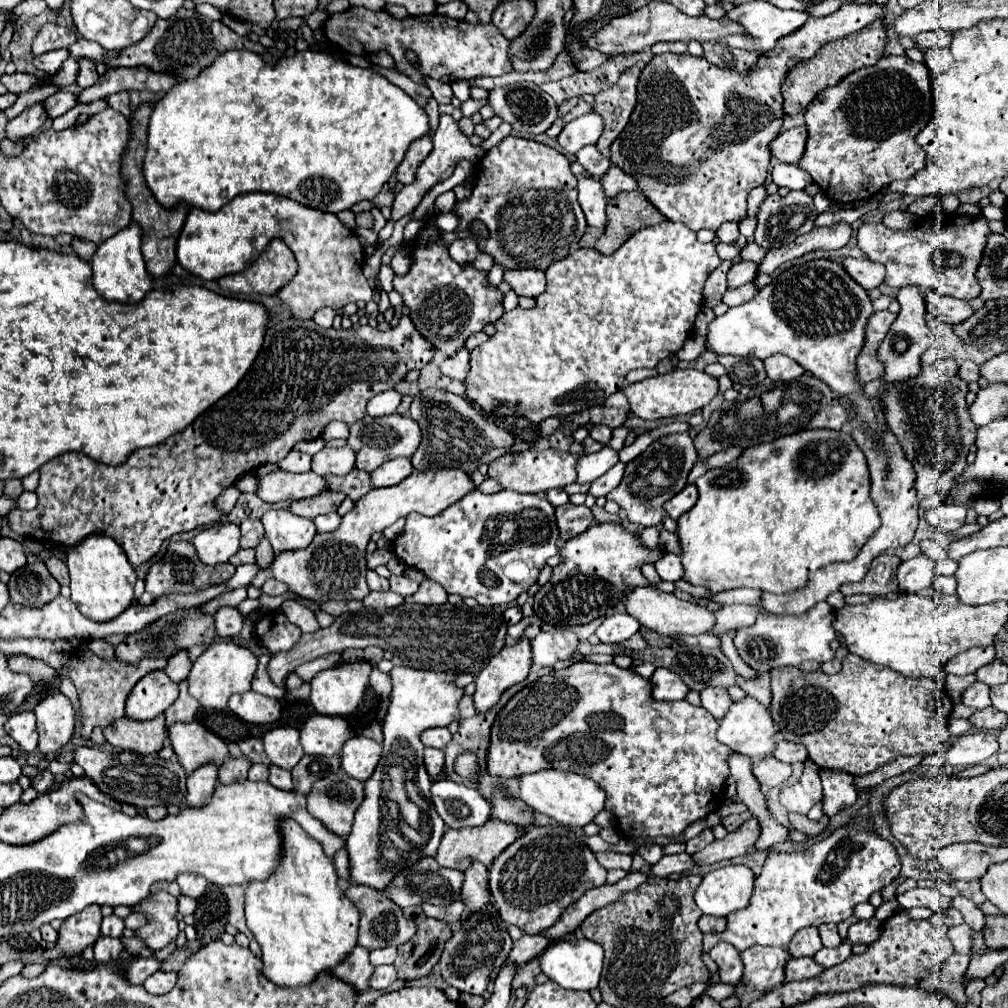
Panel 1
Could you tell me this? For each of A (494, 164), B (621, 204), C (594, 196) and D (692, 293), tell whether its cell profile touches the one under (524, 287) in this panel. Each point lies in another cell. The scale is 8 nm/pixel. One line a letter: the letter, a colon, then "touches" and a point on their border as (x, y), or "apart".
A: touches (525, 267)
B: apart
C: apart
D: touches (546, 285)

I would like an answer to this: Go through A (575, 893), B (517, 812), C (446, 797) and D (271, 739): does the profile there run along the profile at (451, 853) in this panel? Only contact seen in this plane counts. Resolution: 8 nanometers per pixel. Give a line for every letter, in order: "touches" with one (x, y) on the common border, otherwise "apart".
A: touches (505, 847)
B: touches (508, 822)
C: touches (469, 826)
D: apart

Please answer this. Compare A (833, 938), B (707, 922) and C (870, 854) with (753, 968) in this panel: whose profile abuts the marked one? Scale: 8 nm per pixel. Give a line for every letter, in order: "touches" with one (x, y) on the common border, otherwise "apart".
A: apart
B: apart
C: touches (763, 945)

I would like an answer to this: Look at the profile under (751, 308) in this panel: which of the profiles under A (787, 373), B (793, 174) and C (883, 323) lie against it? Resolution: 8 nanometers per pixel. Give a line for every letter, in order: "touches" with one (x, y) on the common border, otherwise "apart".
A: touches (788, 357)
B: apart
C: touches (867, 321)

